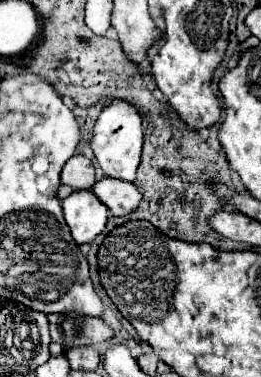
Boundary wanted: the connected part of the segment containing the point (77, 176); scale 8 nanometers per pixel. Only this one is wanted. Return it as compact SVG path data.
M81 153L73 155L61 171L61 183L73 187L75 191L91 189L95 185L95 181L97 181L97 177L95 177L93 163Z

